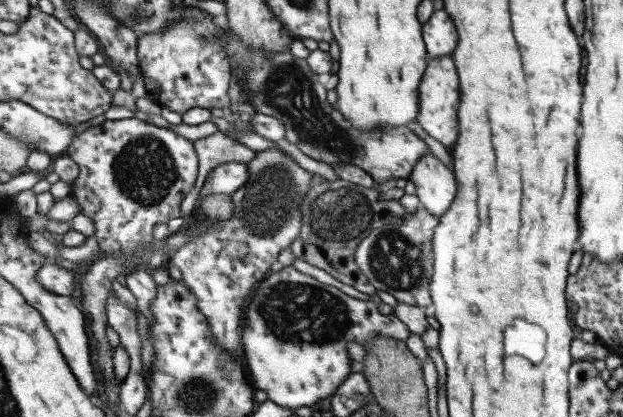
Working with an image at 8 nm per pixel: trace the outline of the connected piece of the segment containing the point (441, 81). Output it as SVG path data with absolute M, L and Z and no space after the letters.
M454 54L431 58L431 66L424 76L421 86L422 114L419 116L419 124L445 147L459 143L463 126L460 120L462 106L462 80L460 80L459 66L456 65Z

